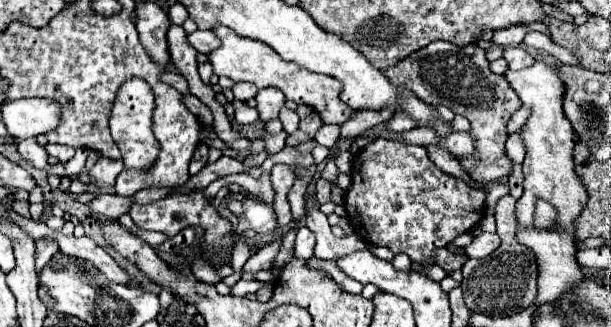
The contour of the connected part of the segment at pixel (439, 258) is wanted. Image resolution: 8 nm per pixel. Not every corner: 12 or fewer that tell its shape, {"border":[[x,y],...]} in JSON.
{"border":[[436,249],[436,261],[446,273],[462,269],[464,253]]}

